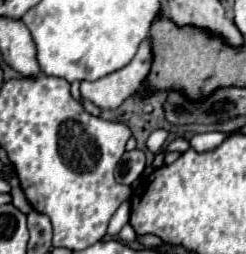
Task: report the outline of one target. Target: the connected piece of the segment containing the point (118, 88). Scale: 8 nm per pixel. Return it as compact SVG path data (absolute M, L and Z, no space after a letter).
M145 38L135 58L127 66L115 70L113 74L107 74L105 78L99 78L97 82L81 82L81 96L99 108L115 110L141 88L151 70L151 62L151 38Z

